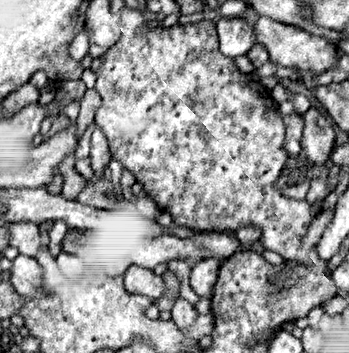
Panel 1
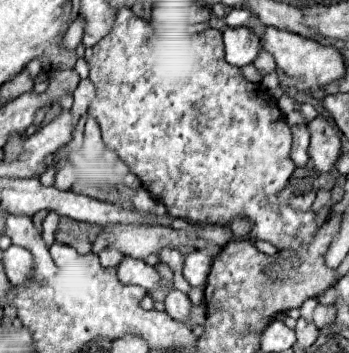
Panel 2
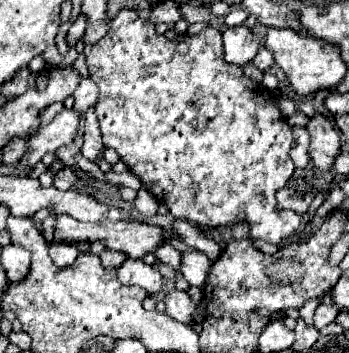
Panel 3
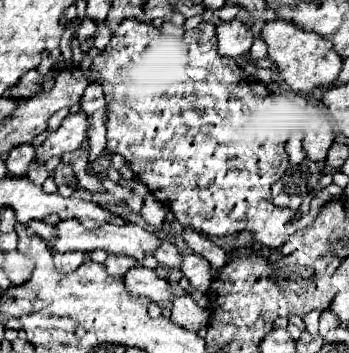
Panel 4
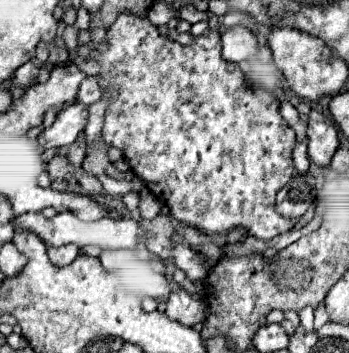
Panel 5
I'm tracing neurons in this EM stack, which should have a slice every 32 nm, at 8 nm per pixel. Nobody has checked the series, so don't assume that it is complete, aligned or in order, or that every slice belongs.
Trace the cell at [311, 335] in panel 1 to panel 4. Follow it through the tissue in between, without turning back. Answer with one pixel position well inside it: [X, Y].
[309, 345]

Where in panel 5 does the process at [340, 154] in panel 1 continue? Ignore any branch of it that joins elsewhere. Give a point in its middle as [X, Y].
[342, 160]

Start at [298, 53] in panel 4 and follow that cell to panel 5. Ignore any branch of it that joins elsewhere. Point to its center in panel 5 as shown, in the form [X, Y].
[306, 63]

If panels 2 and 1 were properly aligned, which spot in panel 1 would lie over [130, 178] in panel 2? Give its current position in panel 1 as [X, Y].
[137, 188]

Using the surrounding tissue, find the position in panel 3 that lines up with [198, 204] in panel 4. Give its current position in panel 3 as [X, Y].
[193, 198]

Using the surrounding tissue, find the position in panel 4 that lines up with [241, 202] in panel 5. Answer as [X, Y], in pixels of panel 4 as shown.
[246, 208]

